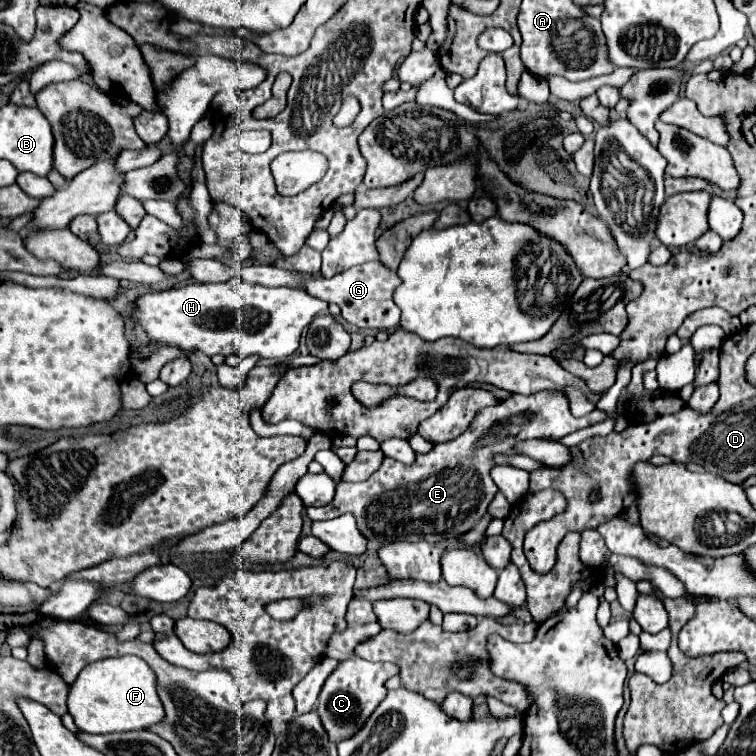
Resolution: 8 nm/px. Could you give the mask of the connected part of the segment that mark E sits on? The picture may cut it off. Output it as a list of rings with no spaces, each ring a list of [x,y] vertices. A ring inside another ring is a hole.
[[[540,391],[536,395],[518,395],[514,393],[506,401],[502,401],[496,407],[486,407],[486,411],[480,411],[468,431],[464,431],[460,437],[448,441],[448,443],[436,443],[432,451],[428,453],[416,453],[414,463],[404,465],[400,461],[394,461],[390,457],[384,457],[382,467],[366,481],[362,483],[338,483],[336,485],[336,495],[332,503],[324,507],[308,507],[306,513],[312,521],[320,519],[334,519],[340,517],[342,513],[352,513],[358,521],[358,529],[368,541],[378,541],[378,543],[394,543],[394,541],[426,541],[426,543],[442,543],[452,537],[460,537],[468,533],[486,513],[488,505],[492,503],[494,495],[498,493],[496,483],[490,479],[490,469],[494,467],[492,457],[496,453],[502,455],[520,455],[514,447],[518,441],[526,439],[546,439],[546,441],[558,441],[582,427],[594,425],[602,421],[606,415],[598,409],[594,409],[586,417],[574,417],[570,413],[570,405],[566,395],[560,395],[560,391]]]

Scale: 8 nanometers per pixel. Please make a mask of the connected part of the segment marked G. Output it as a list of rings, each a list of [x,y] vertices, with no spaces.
[[[368,261],[362,265],[356,265],[348,271],[342,271],[330,279],[322,275],[304,275],[298,271],[274,267],[274,265],[246,265],[240,269],[240,277],[244,277],[250,283],[260,283],[264,287],[290,287],[290,289],[302,289],[310,293],[312,297],[324,299],[328,303],[336,303],[342,309],[342,317],[356,325],[356,327],[368,327],[368,329],[392,329],[400,321],[400,309],[396,307],[392,293],[400,285],[400,277],[384,267],[378,261]]]

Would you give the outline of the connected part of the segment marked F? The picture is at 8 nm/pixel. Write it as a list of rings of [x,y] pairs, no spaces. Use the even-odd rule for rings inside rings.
[[[134,655],[108,657],[86,665],[68,693],[68,713],[86,733],[116,733],[148,729],[164,717],[152,669]]]

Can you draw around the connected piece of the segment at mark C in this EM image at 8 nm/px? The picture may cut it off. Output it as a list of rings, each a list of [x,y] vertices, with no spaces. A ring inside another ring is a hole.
[[[346,659],[338,663],[336,671],[332,671],[332,675],[326,679],[320,691],[316,709],[324,723],[324,729],[328,731],[328,737],[334,743],[352,737],[366,723],[368,715],[372,715],[372,711],[384,699],[384,681],[394,675],[398,675],[398,667],[394,663],[372,663],[364,659]]]

